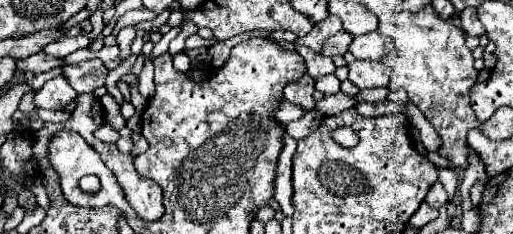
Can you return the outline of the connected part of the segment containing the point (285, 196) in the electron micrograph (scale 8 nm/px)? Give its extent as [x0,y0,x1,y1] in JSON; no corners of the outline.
[276,135,296,217]

